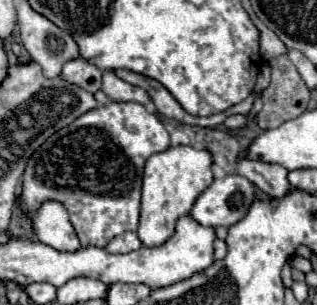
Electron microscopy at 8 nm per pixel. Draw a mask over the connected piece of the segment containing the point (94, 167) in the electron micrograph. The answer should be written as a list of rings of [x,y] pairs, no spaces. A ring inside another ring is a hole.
[[[110,102],[108,106],[94,108],[80,118],[76,118],[70,126],[62,128],[54,136],[50,136],[28,160],[22,180],[20,208],[24,216],[32,216],[46,200],[58,200],[70,214],[70,222],[80,238],[80,244],[100,246],[104,248],[114,236],[124,234],[128,230],[136,232],[138,228],[138,212],[140,212],[140,186],[142,186],[142,170],[148,156],[154,152],[162,152],[170,146],[170,136],[162,122],[146,112],[146,108],[138,102]]]

